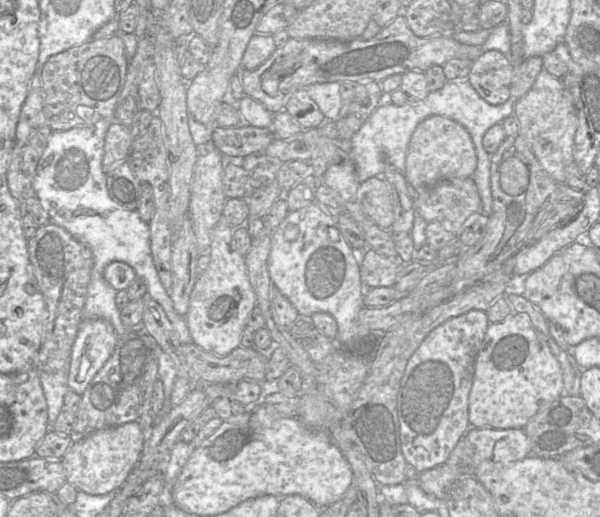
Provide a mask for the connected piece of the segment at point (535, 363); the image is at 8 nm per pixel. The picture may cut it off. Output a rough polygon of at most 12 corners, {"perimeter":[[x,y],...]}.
{"perimeter":[[527,314],[489,324],[470,427],[524,429],[562,394]]}

